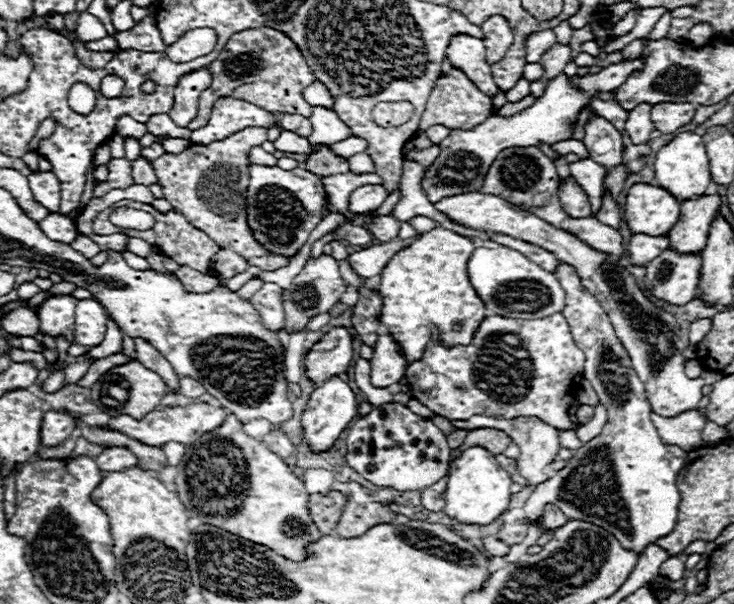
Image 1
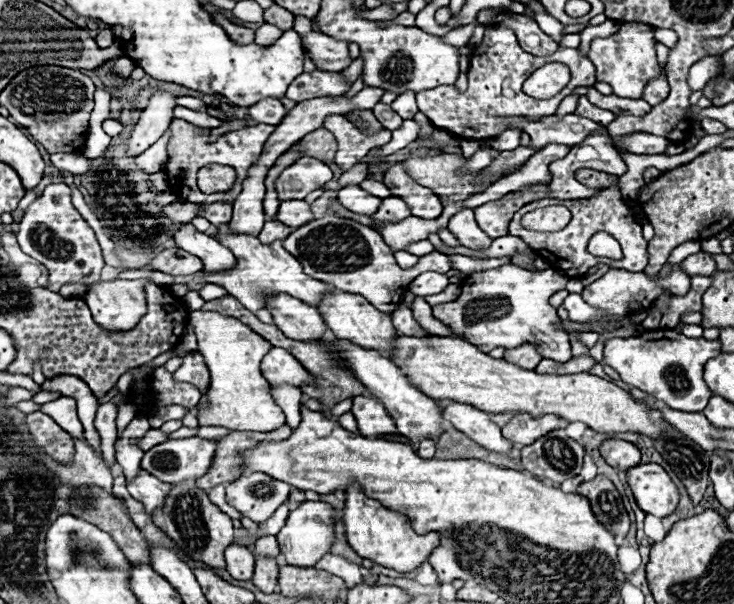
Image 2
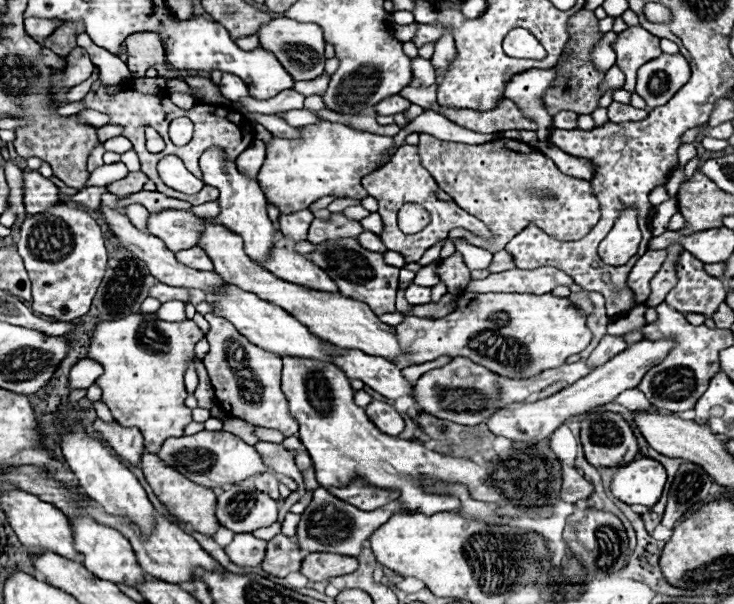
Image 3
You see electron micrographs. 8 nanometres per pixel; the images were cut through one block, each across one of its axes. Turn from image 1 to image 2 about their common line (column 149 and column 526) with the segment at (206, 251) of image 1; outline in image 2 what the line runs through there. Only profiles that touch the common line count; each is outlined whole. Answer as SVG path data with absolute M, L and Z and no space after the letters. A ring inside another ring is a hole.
M610 186L606 190L602 190L598 196L594 198L582 198L582 200L558 200L545 198L539 201L534 201L532 203L522 206L512 222L510 222L510 230L512 234L520 234L520 238L530 244L534 250L542 252L544 248L548 252L552 252L554 256L562 258L558 260L558 264L554 264L556 268L564 270L570 278L572 276L584 276L588 272L588 268L596 266L596 264L604 263L610 265L610 268L620 268L625 270L630 270L630 272L642 272L648 264L648 242L642 238L642 224L638 224L634 220L634 214L632 210L622 202L622 196L620 196L620 190L618 186ZM551 205L566 206L568 210L572 210L572 220L566 228L562 228L560 232L532 232L532 230L526 230L522 228L520 224L520 218L526 214L526 212L533 211L537 208L544 208ZM600 230L606 230L610 232L612 236L616 236L616 240L622 244L623 259L612 260L609 258L594 258L592 254L586 252L586 246L588 246L588 240L592 234L600 232ZM564 260L568 260L570 264L564 264ZM584 268L584 270L582 270Z

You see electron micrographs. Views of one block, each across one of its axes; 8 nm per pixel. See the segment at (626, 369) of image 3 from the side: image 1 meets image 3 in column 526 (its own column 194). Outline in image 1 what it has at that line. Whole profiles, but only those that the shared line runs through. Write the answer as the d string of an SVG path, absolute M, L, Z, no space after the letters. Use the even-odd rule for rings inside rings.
M196 402L196 404L186 404L186 406L170 406L164 410L154 410L152 414L148 414L148 418L142 420L134 420L130 416L116 416L112 418L106 426L120 430L124 434L128 434L130 438L136 438L148 446L162 446L166 442L180 442L180 444L192 444L196 442L202 434L206 434L208 430L214 430L216 426L220 426L226 418L226 410L224 408L216 408L204 402Z

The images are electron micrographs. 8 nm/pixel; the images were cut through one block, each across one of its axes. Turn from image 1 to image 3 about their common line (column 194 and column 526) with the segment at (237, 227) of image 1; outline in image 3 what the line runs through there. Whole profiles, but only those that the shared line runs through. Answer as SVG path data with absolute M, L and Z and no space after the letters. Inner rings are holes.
M420 134L418 148L422 166L434 176L438 186L450 194L462 210L482 220L496 236L494 242L484 242L468 230L452 230L448 236L452 242L462 240L466 244L498 252L504 250L506 242L520 234L528 224L542 228L556 240L580 240L600 218L598 200L592 194L588 180L562 174L550 158L520 140L502 138L472 146Z

